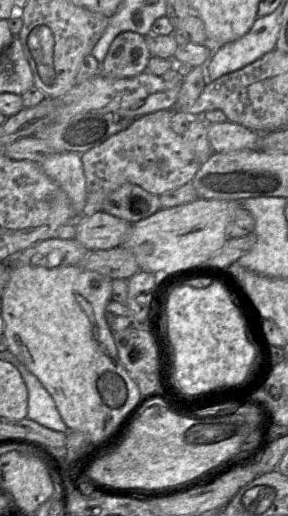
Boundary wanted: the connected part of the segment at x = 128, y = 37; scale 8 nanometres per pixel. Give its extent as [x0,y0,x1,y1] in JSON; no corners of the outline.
[99,32,151,79]

